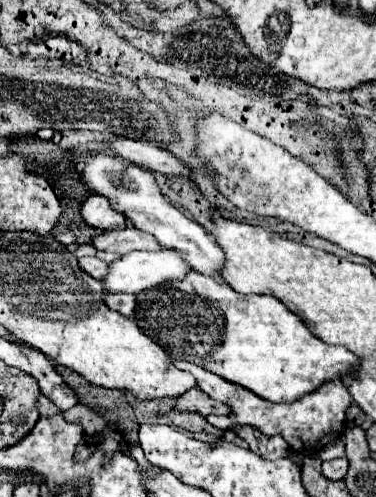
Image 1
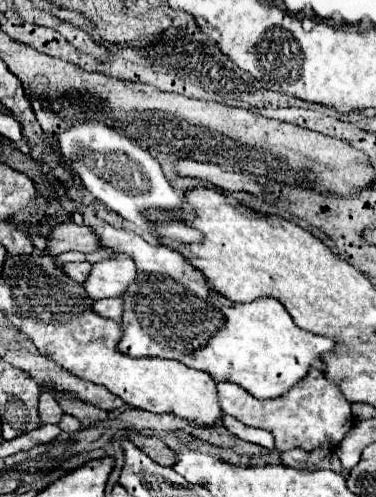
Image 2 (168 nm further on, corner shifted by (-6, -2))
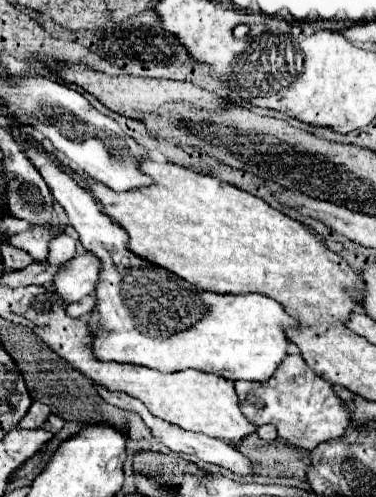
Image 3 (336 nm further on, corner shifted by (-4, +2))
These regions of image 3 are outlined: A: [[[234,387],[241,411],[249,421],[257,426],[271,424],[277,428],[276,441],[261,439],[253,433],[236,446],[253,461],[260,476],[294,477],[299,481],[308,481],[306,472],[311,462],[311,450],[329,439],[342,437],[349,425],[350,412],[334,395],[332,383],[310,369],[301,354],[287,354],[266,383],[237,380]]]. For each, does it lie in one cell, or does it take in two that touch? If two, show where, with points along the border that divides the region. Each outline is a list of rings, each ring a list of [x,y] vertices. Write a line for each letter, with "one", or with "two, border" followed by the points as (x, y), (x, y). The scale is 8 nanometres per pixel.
A: two, border (278, 438), (287, 441), (294, 447), (304, 448), (309, 452)

